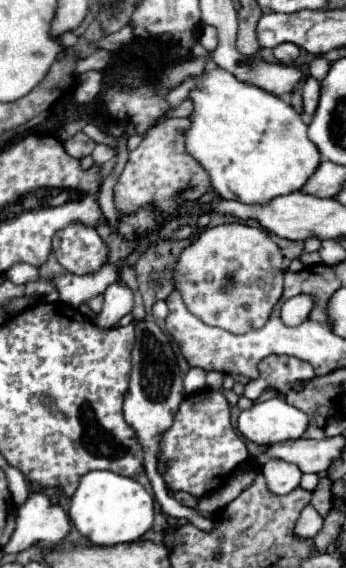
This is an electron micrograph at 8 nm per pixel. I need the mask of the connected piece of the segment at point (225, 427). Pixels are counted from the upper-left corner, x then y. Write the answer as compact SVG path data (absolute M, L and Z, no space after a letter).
M200 391L188 395L174 423L162 433L158 449L158 473L170 491L186 491L204 497L228 481L236 467L248 459L248 449L240 435L236 435L230 421L230 407L222 391Z

